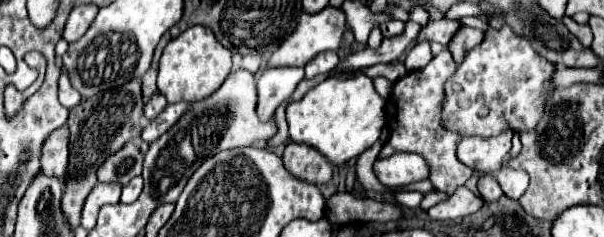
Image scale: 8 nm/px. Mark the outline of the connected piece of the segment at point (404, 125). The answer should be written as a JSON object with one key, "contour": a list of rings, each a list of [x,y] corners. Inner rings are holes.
{"contour":[[[449,50],[439,52],[433,56],[433,60],[415,72],[405,74],[393,84],[391,96],[387,100],[387,128],[389,128],[389,138],[381,148],[381,158],[395,154],[395,152],[417,152],[421,154],[427,164],[431,166],[431,176],[429,180],[433,184],[439,184],[437,190],[453,194],[459,186],[467,182],[471,176],[471,168],[467,168],[463,162],[457,160],[457,136],[455,132],[447,132],[439,124],[439,104],[443,100],[443,84],[447,76],[455,72],[457,64],[451,56]]]}

